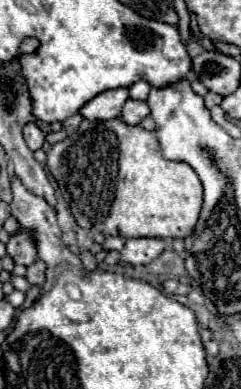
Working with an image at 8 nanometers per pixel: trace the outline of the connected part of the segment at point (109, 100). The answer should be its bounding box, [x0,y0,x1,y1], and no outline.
[78,88,128,120]

